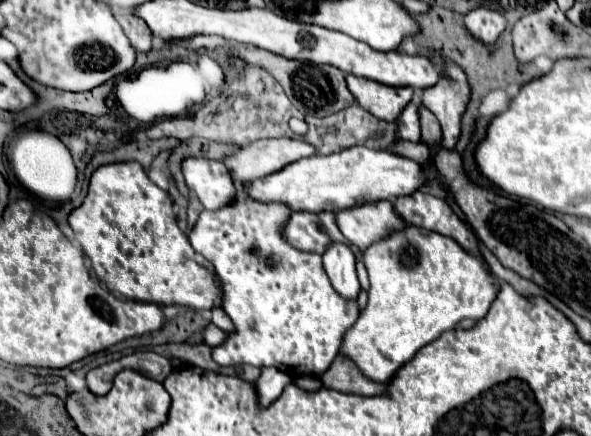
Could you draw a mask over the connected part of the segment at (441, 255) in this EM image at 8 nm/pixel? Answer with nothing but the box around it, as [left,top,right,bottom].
[340,225,500,383]

